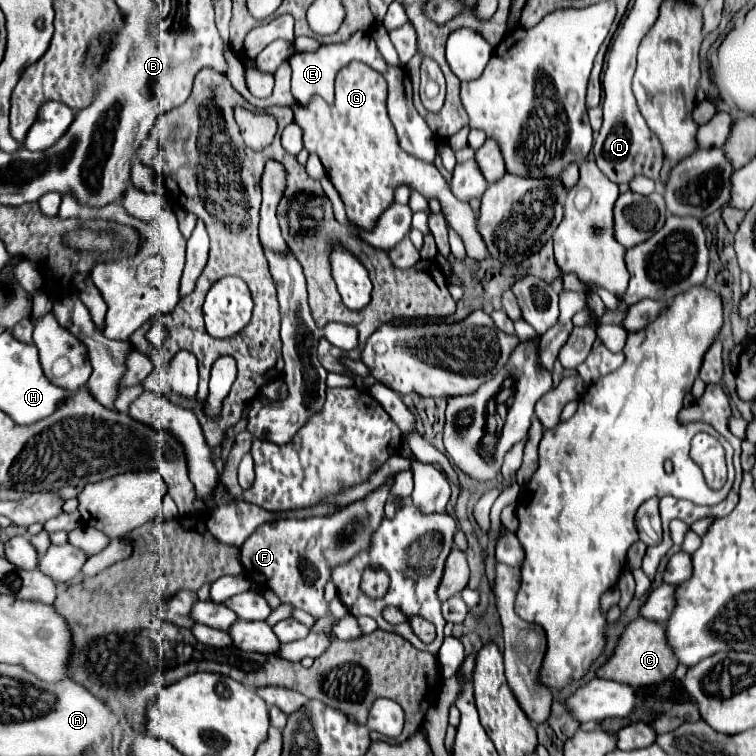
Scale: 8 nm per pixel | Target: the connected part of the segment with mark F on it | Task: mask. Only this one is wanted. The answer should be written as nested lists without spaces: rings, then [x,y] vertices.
[[[388,478],[378,490],[370,492],[364,500],[356,500],[326,518],[278,518],[262,524],[240,548],[244,570],[252,580],[264,582],[270,590],[274,590],[282,602],[290,602],[294,608],[302,608],[316,618],[326,616],[328,604],[322,596],[324,584],[330,580],[330,572],[336,564],[350,560],[356,552],[366,548],[364,536],[368,536],[370,544],[370,534],[380,526],[384,516],[390,484],[392,478]]]

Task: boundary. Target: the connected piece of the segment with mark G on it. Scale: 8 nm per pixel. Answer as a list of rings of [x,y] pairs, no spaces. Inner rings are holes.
[[[350,62],[336,76],[336,102],[328,106],[322,98],[312,98],[308,106],[292,104],[294,122],[304,130],[304,148],[316,152],[326,168],[326,174],[338,190],[348,220],[356,222],[364,230],[374,228],[376,218],[394,200],[394,188],[406,184],[418,190],[424,198],[436,198],[442,204],[442,214],[450,228],[454,228],[472,260],[486,260],[490,254],[476,230],[476,214],[468,202],[460,202],[444,176],[434,164],[420,162],[404,152],[398,144],[394,126],[386,112],[386,80],[362,62]]]

